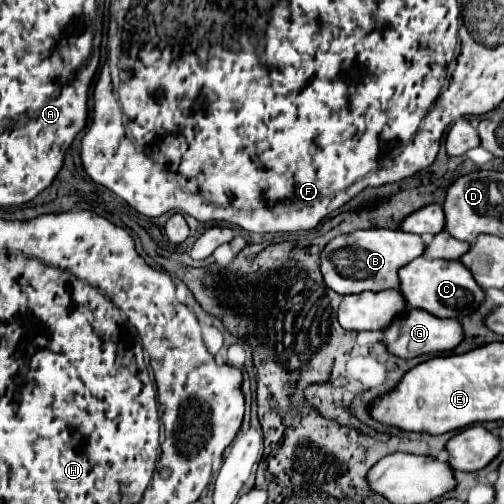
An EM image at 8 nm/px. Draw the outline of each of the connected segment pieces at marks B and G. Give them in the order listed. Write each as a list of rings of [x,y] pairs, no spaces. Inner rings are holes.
[[[388,228],[356,230],[332,238],[320,254],[320,272],[328,288],[338,294],[358,294],[364,290],[388,290],[398,286],[398,268],[422,256],[424,242],[418,234]]]
[[[408,310],[406,314],[398,316],[382,330],[382,342],[386,344],[388,352],[398,358],[414,358],[420,354],[432,354],[432,352],[444,352],[452,350],[462,340],[462,326],[454,318],[438,318],[426,310]]]

